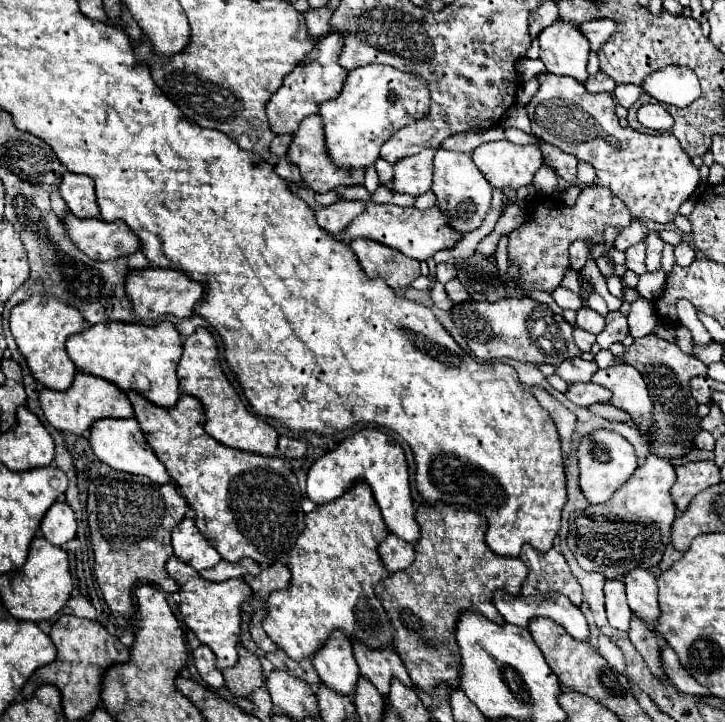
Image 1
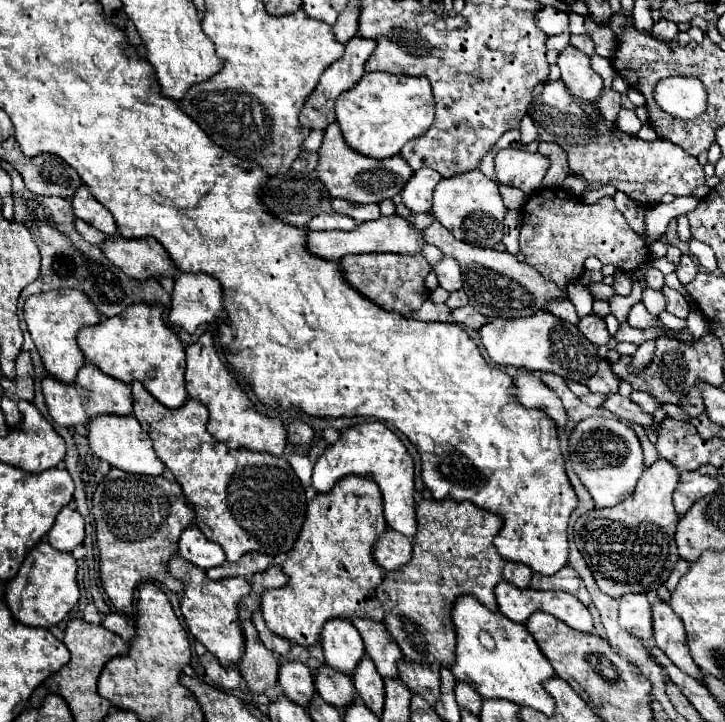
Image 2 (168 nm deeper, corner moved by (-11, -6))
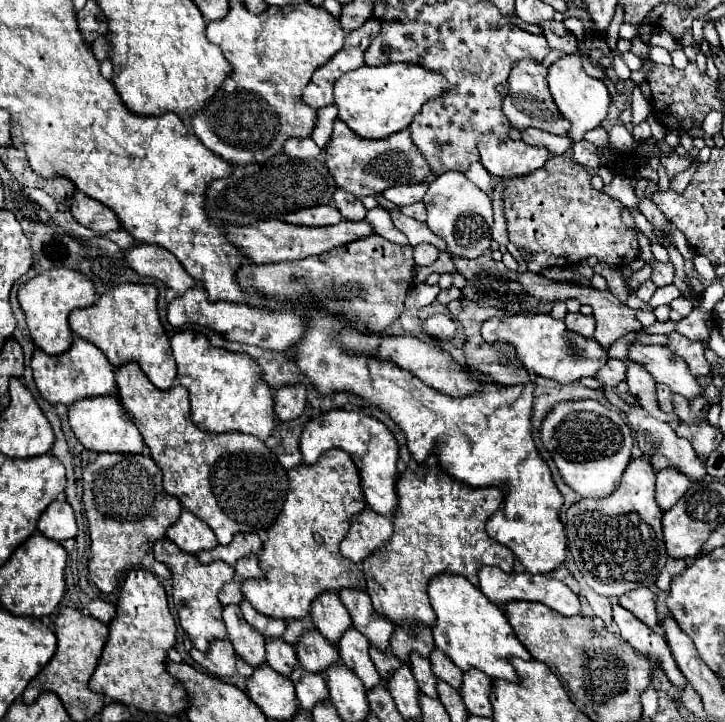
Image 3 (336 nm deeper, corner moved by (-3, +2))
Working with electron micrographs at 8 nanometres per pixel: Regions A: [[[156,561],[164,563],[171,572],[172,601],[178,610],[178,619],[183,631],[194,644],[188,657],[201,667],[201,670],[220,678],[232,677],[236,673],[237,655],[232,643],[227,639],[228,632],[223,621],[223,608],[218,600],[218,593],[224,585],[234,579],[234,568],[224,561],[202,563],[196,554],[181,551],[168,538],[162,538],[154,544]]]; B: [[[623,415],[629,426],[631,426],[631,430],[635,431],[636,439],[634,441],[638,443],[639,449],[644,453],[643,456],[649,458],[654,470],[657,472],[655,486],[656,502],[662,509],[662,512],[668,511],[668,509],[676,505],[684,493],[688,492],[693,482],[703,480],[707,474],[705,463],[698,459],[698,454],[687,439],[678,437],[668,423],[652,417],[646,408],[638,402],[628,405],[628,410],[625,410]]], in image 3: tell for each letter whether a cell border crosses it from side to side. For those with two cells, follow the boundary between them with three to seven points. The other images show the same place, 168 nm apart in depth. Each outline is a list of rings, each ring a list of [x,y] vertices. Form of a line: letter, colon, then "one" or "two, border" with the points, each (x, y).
A: two, border (226, 638), (216, 639), (204, 651), (194, 648)
B: two, border (656, 471), (665, 466), (674, 466), (685, 473), (692, 482)

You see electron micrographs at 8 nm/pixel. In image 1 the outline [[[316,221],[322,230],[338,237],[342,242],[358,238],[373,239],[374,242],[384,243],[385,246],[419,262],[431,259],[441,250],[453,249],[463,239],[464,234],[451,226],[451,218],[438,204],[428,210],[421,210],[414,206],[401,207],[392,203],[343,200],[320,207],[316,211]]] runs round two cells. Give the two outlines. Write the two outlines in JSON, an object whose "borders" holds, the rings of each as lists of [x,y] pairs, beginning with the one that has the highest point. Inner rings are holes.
{"borders":[[[[359,199],[337,201],[328,206],[322,206],[316,211],[316,221],[322,230],[331,236],[338,236],[357,216],[365,211],[366,202]]],[[[366,202],[365,211],[337,237],[342,242],[358,238],[373,239],[374,242],[384,243],[385,246],[420,262],[431,259],[441,250],[453,249],[463,239],[463,234],[451,226],[451,218],[438,204],[428,210],[421,210],[414,206],[401,207],[392,203]]]]}

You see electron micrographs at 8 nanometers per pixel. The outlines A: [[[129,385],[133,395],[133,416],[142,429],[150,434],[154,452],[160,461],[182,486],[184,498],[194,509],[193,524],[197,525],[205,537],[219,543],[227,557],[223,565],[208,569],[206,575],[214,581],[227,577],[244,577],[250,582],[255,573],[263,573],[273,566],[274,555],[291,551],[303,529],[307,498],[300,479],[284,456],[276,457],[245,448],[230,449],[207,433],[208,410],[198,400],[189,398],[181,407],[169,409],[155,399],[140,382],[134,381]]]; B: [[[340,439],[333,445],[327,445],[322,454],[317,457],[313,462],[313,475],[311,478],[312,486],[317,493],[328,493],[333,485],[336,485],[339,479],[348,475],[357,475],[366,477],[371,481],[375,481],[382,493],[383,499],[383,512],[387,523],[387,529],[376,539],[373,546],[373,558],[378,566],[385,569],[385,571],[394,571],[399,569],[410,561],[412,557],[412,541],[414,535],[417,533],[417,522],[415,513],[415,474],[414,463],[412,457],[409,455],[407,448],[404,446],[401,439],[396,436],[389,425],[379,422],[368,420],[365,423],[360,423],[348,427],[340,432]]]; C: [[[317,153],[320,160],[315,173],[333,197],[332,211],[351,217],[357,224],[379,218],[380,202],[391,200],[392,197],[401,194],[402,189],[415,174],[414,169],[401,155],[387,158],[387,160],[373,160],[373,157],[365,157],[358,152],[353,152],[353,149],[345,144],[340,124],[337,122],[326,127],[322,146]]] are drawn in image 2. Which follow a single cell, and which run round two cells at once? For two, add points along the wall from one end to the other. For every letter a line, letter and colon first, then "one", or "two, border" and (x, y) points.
A: two, border (272, 556), (265, 552), (248, 551), (235, 561), (226, 560)
B: two, border (387, 527), (390, 526), (410, 538)
C: two, border (333, 198), (344, 198), (356, 203), (376, 202), (378, 204)

